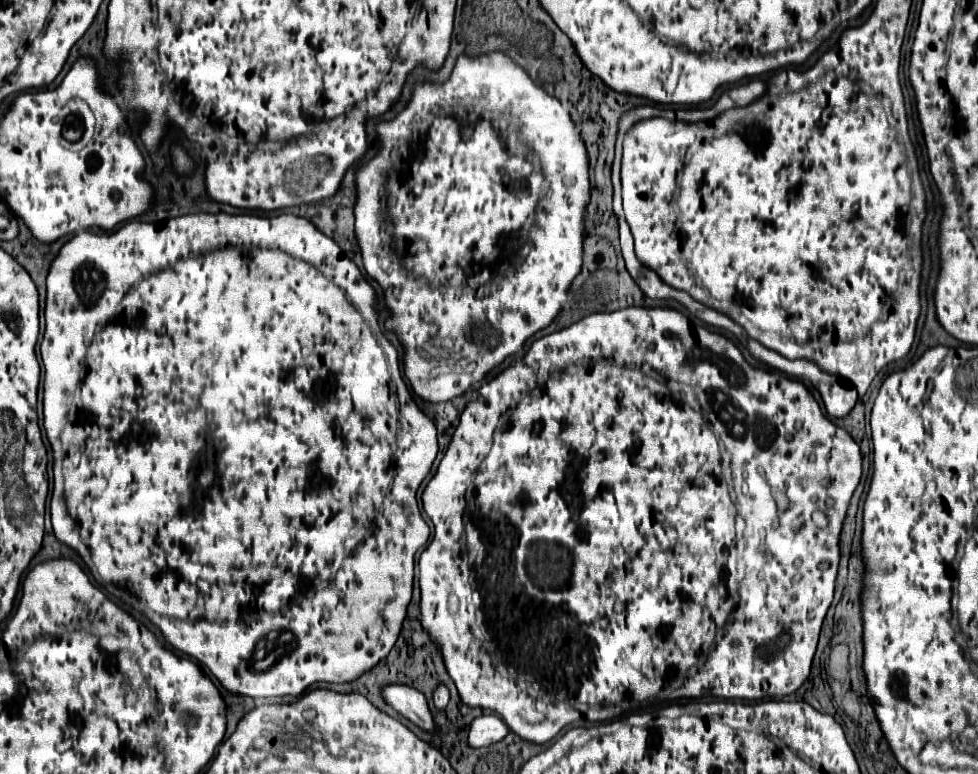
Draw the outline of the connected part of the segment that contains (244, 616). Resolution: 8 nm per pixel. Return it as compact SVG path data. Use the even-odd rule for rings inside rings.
M289 213L278 216L259 216L256 214L185 214L179 218L171 218L165 224L157 226L151 222L127 222L119 230L111 234L95 234L83 230L75 234L59 254L53 258L47 274L47 302L45 302L45 336L41 342L41 358L45 366L45 398L43 398L43 426L49 442L61 442L63 450L63 478L65 490L63 500L67 506L67 514L73 522L65 526L73 526L75 538L81 538L87 554L93 562L93 570L97 572L97 580L103 586L113 586L123 598L125 604L133 606L137 612L145 614L147 620L161 632L161 640L179 652L189 654L191 658L203 662L213 676L221 682L221 686L233 694L243 694L251 698L275 698L275 696L299 696L315 682L331 682L345 684L357 680L363 672L371 670L381 658L385 658L393 644L399 638L401 624L407 614L407 606L411 600L413 588L413 560L415 552L425 546L429 540L429 526L425 524L419 506L417 506L417 488L431 472L433 460L439 451L437 428L435 422L425 416L425 412L415 404L400 370L399 352L385 338L377 322L377 292L363 278L361 270L341 252L337 242L323 232L319 232L307 218ZM205 444L207 444L207 472L205 472Z

